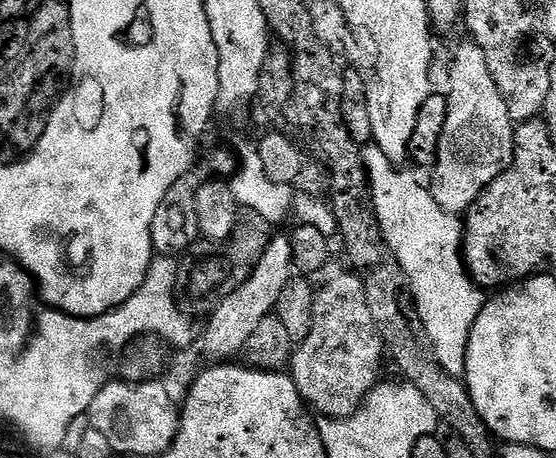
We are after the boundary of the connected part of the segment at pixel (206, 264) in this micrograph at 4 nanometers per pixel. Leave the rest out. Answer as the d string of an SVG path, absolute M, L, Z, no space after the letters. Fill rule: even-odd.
M245 209L236 221L235 230L232 236L226 241L199 241L192 245L191 248L181 257L178 264L176 275L177 304L184 312L191 316L209 315L213 308L221 303L226 297L233 293L234 290L241 287L249 280L250 274L256 269L257 262L262 254L266 252L274 235L274 226L266 222L262 214Z

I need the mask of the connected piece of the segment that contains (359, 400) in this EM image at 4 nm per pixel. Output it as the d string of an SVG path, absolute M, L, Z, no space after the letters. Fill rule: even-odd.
M336 274L331 279L324 289L316 292L314 322L310 325L310 334L295 345L290 375L298 394L313 413L321 412L321 417L340 420L357 412L364 404L364 397L381 383L380 371L384 368L384 360L386 364L386 353L374 314L370 314L370 306L366 302L363 279L355 274Z

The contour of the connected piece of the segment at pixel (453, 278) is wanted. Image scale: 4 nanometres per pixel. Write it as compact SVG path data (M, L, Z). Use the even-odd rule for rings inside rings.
M368 146L362 152L364 169L368 172L368 186L372 189L372 206L384 235L384 241L390 246L394 258L402 266L408 279L408 287L416 300L416 309L422 318L422 326L426 326L426 334L430 334L430 342L434 342L434 354L438 354L438 362L442 362L442 370L451 376L463 377L466 370L466 350L470 330L478 318L478 314L486 303L485 293L479 284L473 282L464 267L462 249L464 246L464 220L459 215L442 210L438 202L434 202L431 187L416 181L417 173L400 172L401 170L382 150Z

